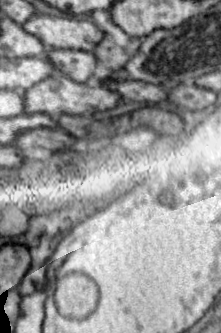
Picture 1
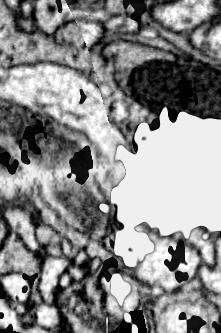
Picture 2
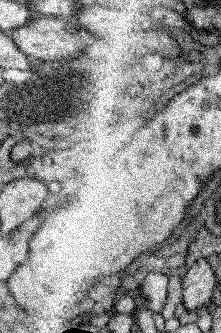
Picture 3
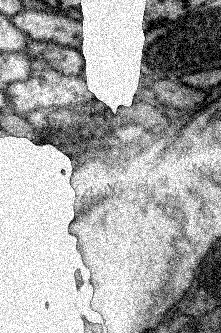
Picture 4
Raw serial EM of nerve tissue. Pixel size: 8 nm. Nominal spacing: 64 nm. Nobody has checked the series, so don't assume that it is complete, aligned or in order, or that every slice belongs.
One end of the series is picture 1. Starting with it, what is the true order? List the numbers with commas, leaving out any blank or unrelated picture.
1, 4, 3, 2

